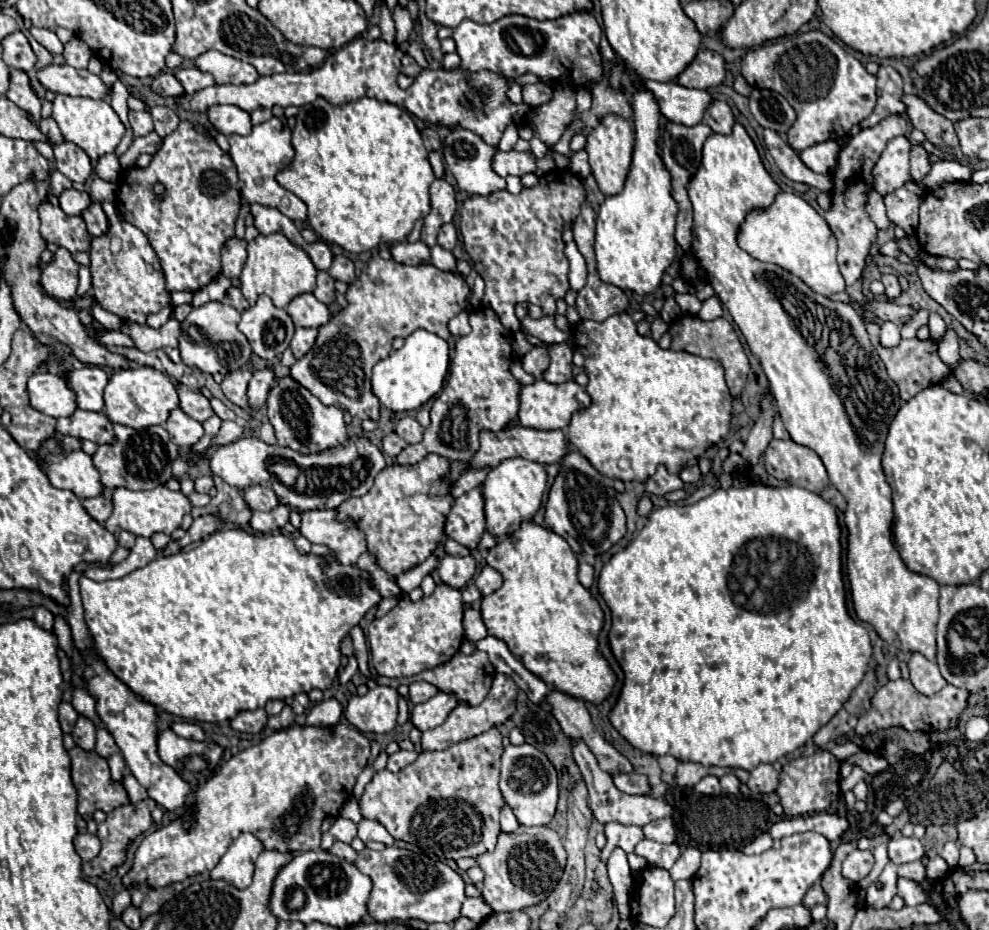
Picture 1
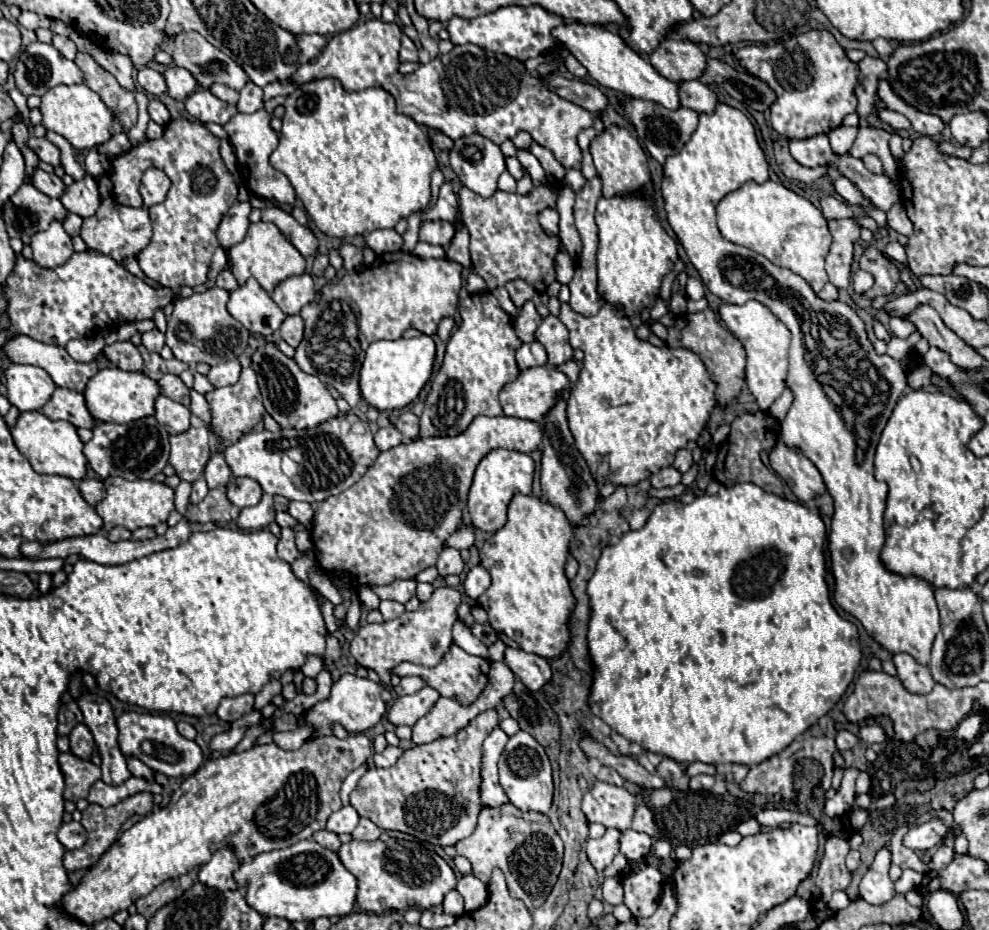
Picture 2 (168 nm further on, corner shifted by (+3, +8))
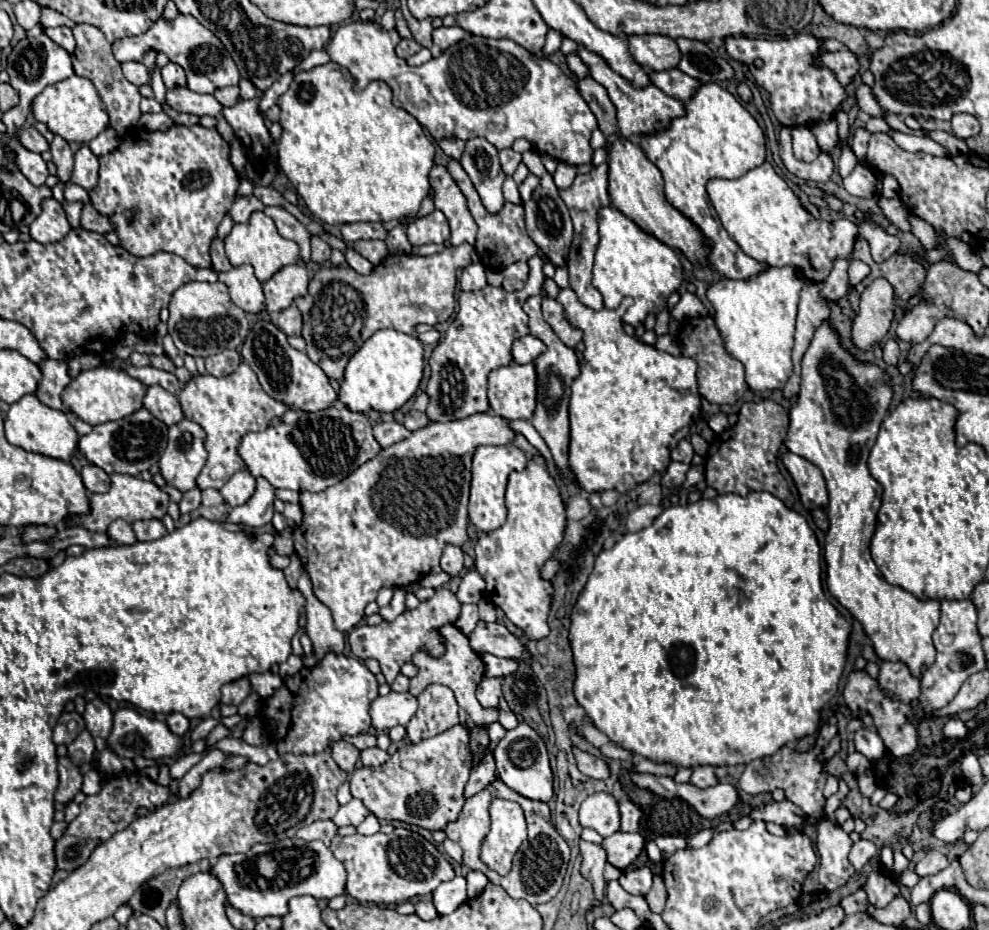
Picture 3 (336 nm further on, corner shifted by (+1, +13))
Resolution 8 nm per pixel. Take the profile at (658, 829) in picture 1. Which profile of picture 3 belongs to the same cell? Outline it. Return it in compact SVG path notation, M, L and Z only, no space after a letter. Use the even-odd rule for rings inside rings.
M615 789L613 795L619 799L619 809L621 809L621 831L633 831L633 833L639 831L639 829L641 829L639 821L641 821L641 815L643 815L641 809L629 799L627 793Z

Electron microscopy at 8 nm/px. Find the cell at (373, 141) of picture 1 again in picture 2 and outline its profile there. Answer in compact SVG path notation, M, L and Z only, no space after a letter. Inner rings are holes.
M319 78L305 84L285 100L279 146L271 154L271 166L283 172L303 202L317 228L335 238L365 236L375 228L393 228L401 218L425 208L431 200L431 172L437 160L425 132L403 114L395 112L395 100L383 88L347 92L335 78Z

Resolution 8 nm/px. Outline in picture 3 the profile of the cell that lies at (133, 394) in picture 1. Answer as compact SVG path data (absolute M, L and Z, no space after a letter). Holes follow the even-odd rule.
M95 367L89 371L83 371L79 377L75 377L63 391L63 405L67 411L75 413L79 419L87 421L89 425L99 425L107 421L123 419L125 415L131 415L133 411L139 411L143 407L143 397L149 387L141 383L139 379L133 379L123 369L113 367Z

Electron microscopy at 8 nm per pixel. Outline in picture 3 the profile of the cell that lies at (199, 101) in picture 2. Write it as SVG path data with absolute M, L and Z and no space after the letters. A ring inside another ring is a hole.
M179 87L179 89L169 89L167 91L167 103L175 109L175 111L183 111L183 113L193 113L193 115L209 115L209 117L219 117L223 107L221 103L217 103L217 99L213 95L203 95L203 93L195 93L187 87Z

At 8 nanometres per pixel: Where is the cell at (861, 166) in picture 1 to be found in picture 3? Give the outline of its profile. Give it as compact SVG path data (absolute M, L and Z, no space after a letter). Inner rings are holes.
M835 259L831 275L823 281L823 291L821 291L821 295L823 295L825 299L829 299L831 303L833 303L833 301L839 301L841 297L847 295L847 289L849 289L847 267L849 267L849 261L847 261L847 259Z

